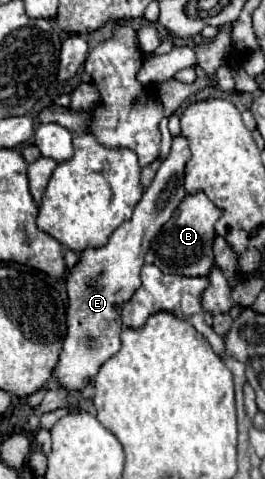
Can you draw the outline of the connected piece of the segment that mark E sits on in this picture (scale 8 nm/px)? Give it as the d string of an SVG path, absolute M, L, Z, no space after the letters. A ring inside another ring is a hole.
M175 137L167 159L161 163L153 183L145 189L141 201L135 205L133 217L125 221L103 247L85 249L79 253L77 265L67 275L67 337L59 355L55 377L65 391L81 391L93 383L99 367L113 357L121 347L121 309L133 297L141 285L139 273L143 267L145 253L149 251L151 239L171 219L171 213L183 201L183 169L191 157L185 137Z

